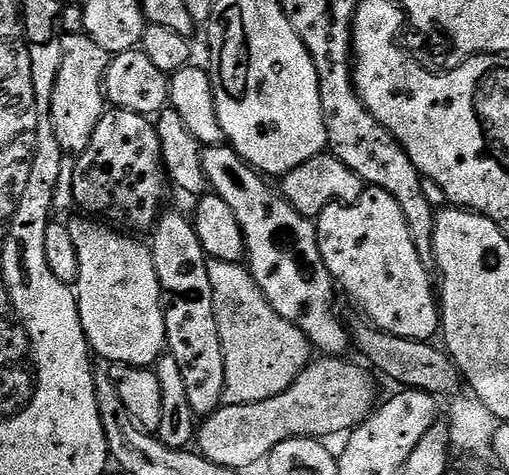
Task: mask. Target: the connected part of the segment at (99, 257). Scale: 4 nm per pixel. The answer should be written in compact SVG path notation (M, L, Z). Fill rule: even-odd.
M92 217L71 220L68 223L74 249L78 249L80 272L74 284L76 304L80 310L82 329L88 338L88 346L97 356L108 359L109 364L125 363L127 367L151 368L165 354L168 338L162 292L158 285L158 273L154 269L152 252L139 243L139 238L112 225L105 225Z

